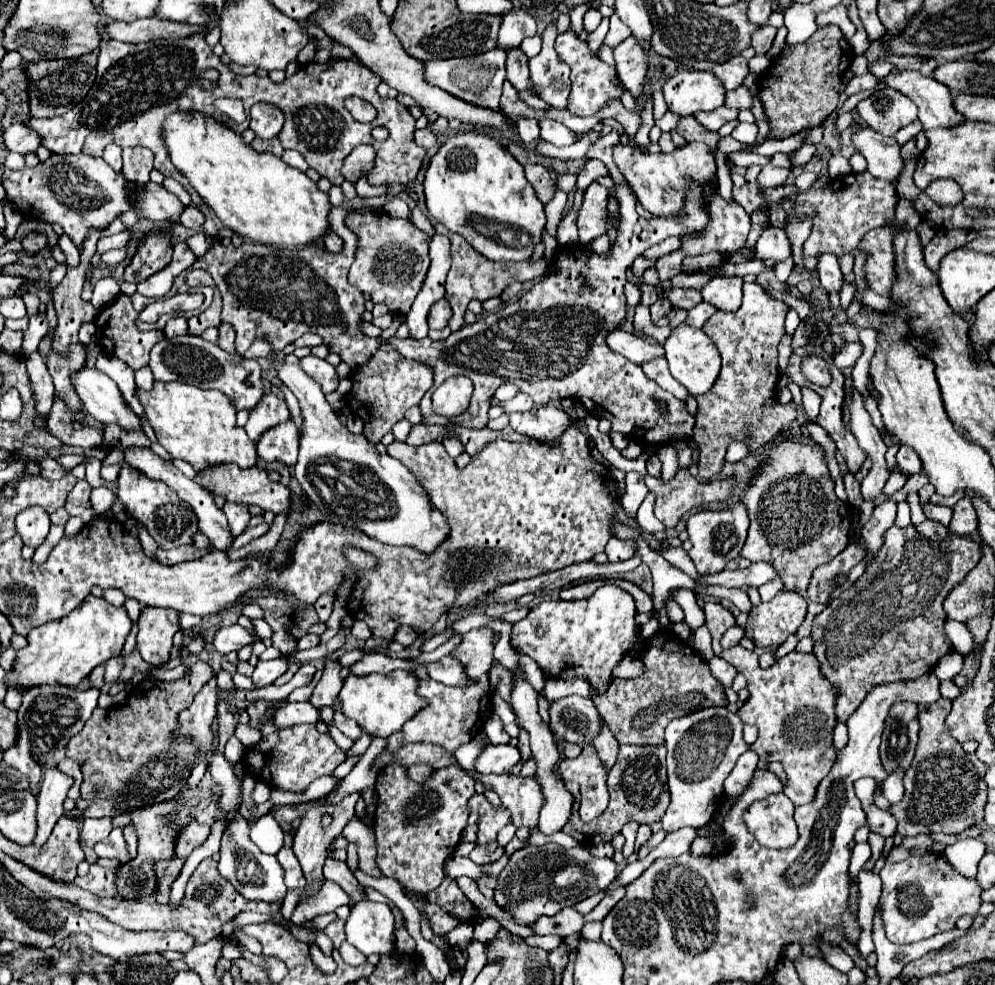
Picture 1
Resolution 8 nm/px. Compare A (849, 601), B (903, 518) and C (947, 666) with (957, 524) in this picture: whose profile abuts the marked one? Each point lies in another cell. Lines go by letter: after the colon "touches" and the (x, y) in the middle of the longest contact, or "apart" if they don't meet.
A: touches (960, 535)
B: apart
C: apart

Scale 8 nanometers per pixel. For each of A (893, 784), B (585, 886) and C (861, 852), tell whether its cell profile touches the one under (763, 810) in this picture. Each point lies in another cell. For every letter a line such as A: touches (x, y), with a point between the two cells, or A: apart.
A: apart
B: apart
C: apart

